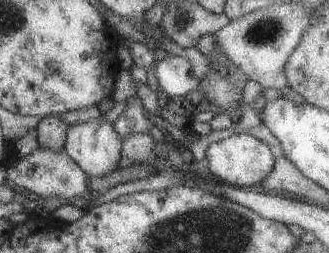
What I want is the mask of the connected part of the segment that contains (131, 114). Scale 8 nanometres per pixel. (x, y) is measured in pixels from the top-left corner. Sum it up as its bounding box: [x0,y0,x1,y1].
[112,92,151,139]

